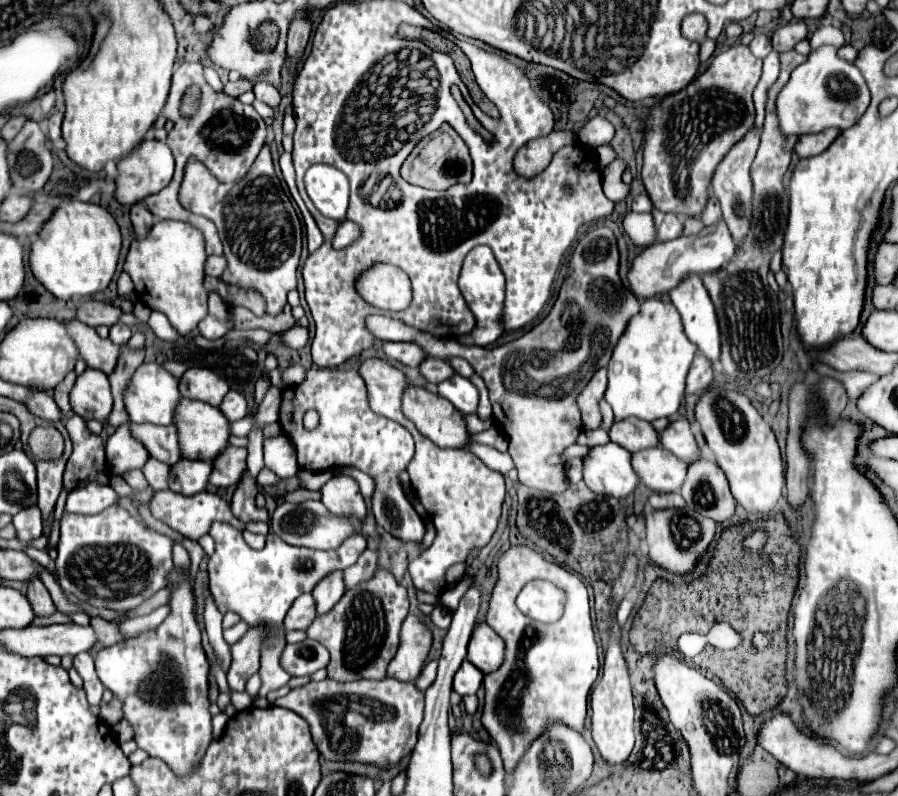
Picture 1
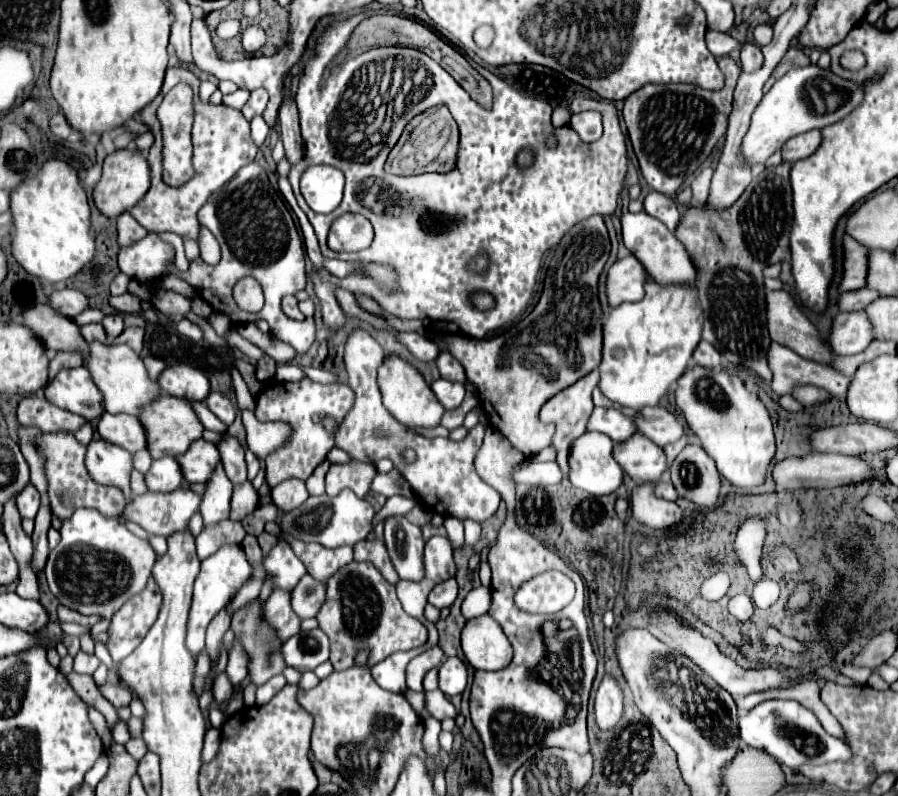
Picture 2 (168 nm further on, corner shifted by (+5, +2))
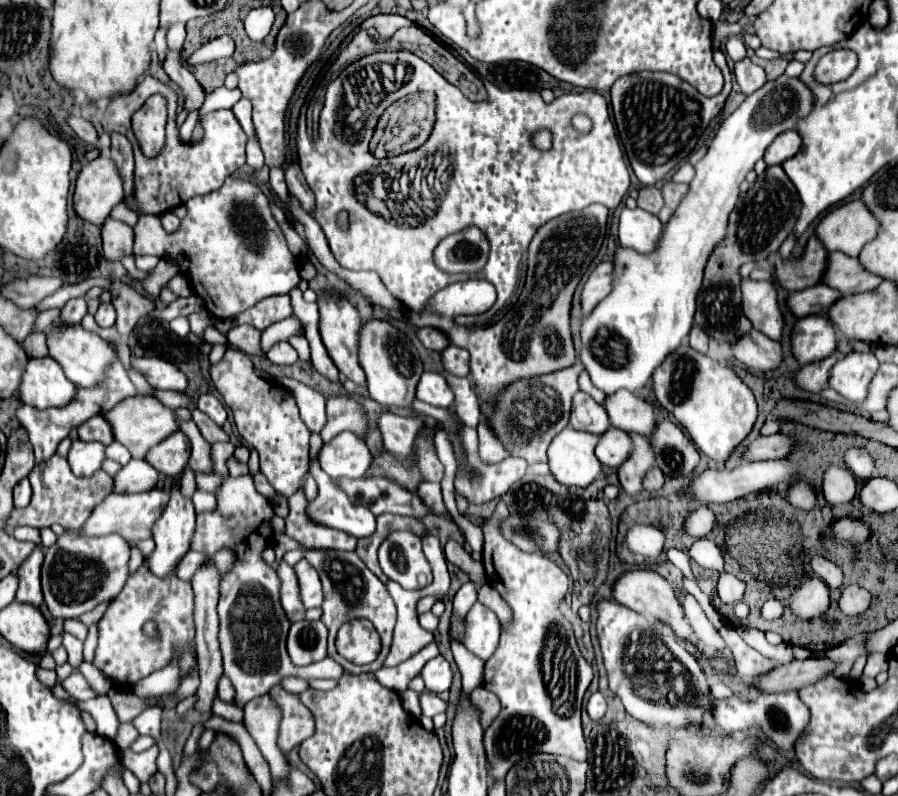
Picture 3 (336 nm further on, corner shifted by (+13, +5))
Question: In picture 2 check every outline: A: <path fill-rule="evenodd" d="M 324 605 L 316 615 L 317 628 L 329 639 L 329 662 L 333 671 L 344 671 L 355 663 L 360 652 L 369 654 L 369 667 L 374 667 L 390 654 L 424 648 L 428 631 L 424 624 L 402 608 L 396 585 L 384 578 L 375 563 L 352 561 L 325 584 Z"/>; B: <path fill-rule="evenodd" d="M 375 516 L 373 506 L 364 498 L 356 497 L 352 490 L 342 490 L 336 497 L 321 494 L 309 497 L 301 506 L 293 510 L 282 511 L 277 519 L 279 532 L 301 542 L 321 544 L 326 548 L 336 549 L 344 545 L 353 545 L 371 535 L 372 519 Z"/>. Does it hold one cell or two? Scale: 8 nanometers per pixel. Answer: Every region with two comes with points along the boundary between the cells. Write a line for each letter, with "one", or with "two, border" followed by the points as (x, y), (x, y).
A: one
B: one

